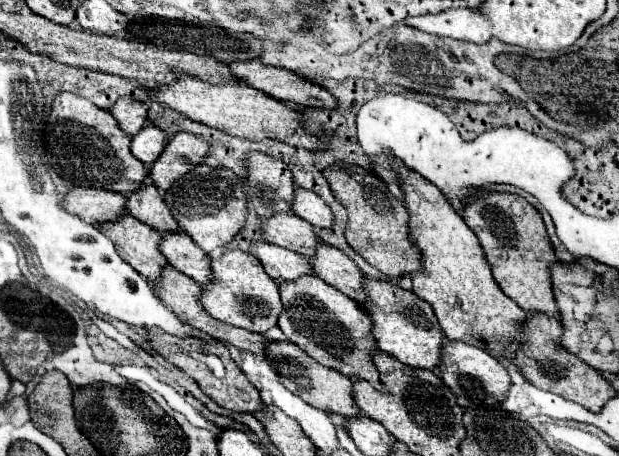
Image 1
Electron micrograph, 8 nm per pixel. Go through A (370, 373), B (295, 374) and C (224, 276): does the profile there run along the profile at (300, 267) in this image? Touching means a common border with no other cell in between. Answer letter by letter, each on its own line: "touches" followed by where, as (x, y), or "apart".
A: touches (297, 279)
B: apart
C: touches (263, 267)

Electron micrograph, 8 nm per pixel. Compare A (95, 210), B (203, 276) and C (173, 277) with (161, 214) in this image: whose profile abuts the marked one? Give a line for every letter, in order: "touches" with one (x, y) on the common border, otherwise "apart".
A: touches (126, 203)
B: touches (172, 231)
C: apart

